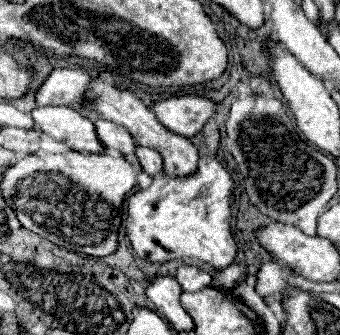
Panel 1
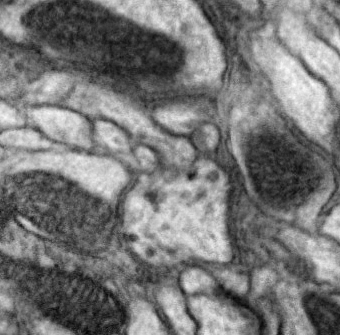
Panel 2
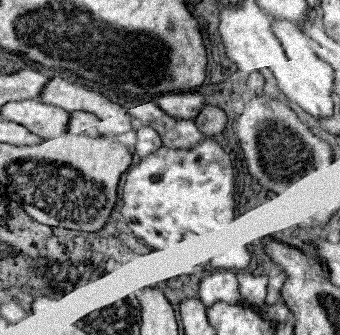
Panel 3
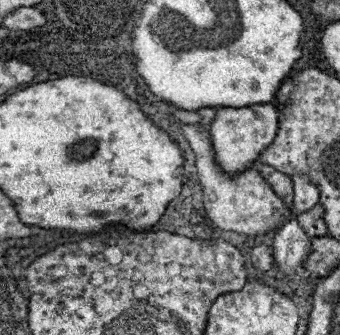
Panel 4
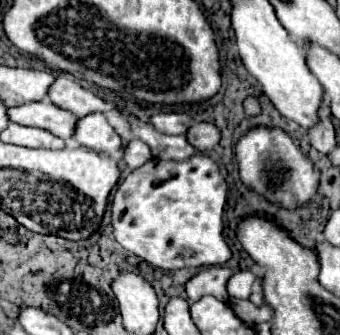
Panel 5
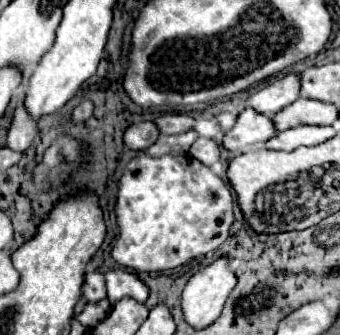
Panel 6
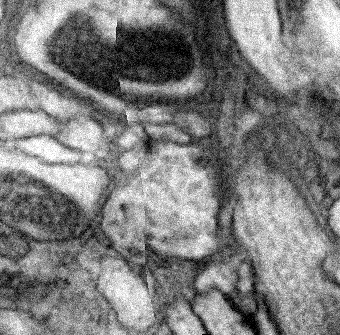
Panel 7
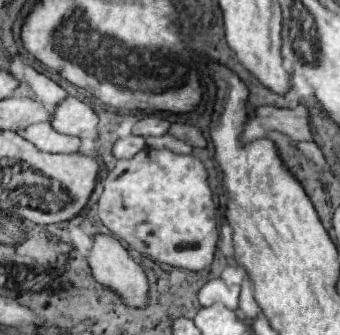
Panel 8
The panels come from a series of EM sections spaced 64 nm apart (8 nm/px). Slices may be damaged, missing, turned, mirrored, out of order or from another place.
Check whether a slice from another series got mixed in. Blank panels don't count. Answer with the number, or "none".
4

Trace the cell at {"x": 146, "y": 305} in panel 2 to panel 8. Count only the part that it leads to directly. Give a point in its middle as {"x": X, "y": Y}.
{"x": 110, "y": 263}

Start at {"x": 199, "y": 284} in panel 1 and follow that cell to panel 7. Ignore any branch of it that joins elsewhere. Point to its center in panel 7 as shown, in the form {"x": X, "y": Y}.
{"x": 218, "y": 276}

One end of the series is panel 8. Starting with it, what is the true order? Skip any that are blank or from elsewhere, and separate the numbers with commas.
8, 7, 6, 5, 3, 2, 1

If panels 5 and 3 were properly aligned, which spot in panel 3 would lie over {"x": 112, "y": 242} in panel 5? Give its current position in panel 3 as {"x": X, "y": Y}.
{"x": 118, "y": 226}

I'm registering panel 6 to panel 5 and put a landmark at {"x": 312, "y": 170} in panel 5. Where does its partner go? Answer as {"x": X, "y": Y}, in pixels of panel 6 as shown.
{"x": 27, "y": 170}

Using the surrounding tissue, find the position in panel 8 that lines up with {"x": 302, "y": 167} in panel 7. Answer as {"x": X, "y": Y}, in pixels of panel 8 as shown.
{"x": 303, "y": 178}

